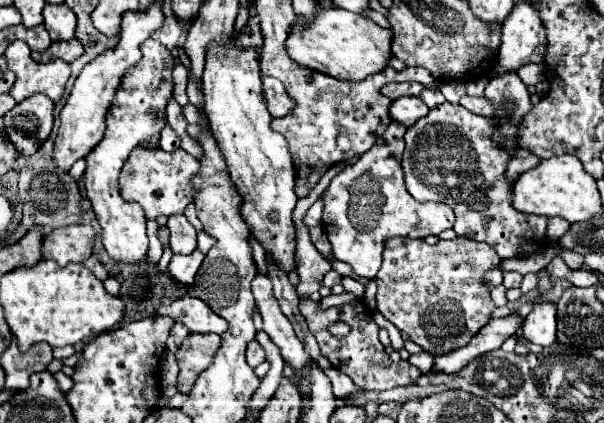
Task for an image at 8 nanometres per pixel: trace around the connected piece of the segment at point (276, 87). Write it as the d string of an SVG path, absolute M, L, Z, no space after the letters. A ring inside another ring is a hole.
M263 77L263 97L267 99L267 111L271 117L283 117L293 107L283 83L275 77Z

